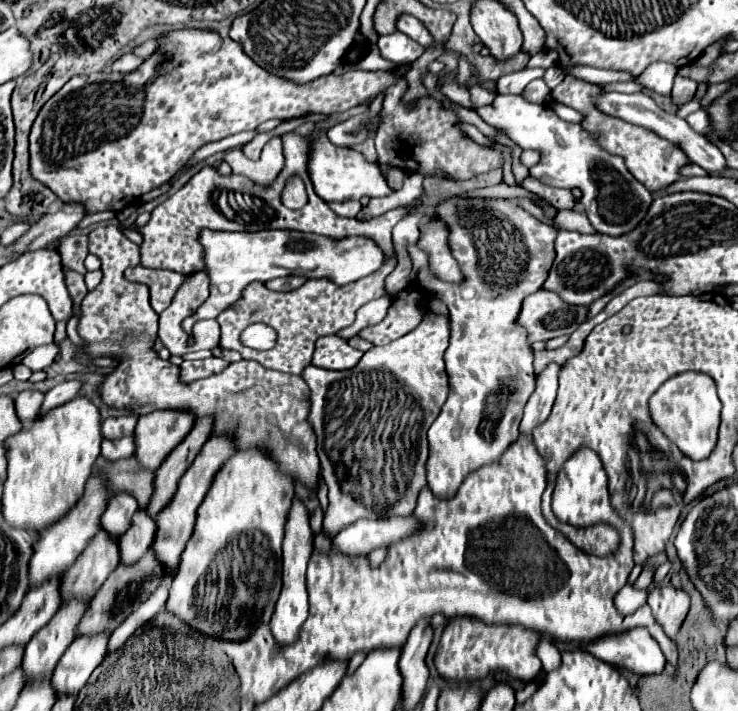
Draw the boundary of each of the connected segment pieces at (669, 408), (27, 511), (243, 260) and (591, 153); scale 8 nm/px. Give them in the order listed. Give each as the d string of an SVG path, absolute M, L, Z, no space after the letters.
M684 372L658 388L650 398L652 420L662 428L666 438L670 438L688 458L700 460L706 458L716 444L718 426L720 426L722 402L716 392L716 384L708 374L702 372Z
M74 398L68 404L52 410L50 414L42 414L32 428L26 432L14 434L8 444L8 478L4 482L4 496L2 496L2 514L4 520L12 528L40 532L60 520L80 498L84 492L84 484L92 474L92 464L100 454L100 412L88 398Z
M202 230L200 244L204 246L204 270L210 278L210 298L200 306L194 315L182 322L182 327L191 333L198 320L215 319L224 308L234 304L242 290L254 282L268 282L278 276L302 274L308 278L330 278L332 282L344 286L366 274L376 272L382 262L382 250L374 244L374 240L366 236L352 236L340 242L334 242L326 236L304 234L296 230L262 230L262 232L218 232L218 230Z
M498 94L492 104L476 108L476 112L492 128L506 130L508 138L522 150L532 148L542 154L540 162L530 168L530 174L542 184L552 188L580 188L584 192L586 216L594 230L608 236L620 236L622 232L636 228L644 218L652 202L652 194L634 180L634 176L630 176L620 156L612 156L602 150L594 136L584 132L580 124L564 122L548 104L530 104L516 94Z

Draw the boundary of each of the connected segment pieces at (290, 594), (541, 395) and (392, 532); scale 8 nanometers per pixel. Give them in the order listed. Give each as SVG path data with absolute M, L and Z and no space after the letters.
M294 500L292 508L290 508L290 516L288 516L288 524L286 524L286 536L284 536L284 572L282 572L282 594L276 602L276 610L270 622L270 630L274 634L274 638L278 640L278 644L294 644L298 640L300 628L308 618L308 588L306 588L306 568L310 562L310 556L314 552L312 546L312 530L308 524L308 510L304 508L302 502Z
M548 364L546 370L542 370L536 376L536 390L532 392L522 424L520 424L520 432L528 434L530 428L536 428L542 420L546 420L544 416L550 414L550 408L554 406L556 400L556 392L558 392L558 364Z
M412 516L406 518L378 518L378 520L358 520L344 530L340 530L332 544L338 552L350 556L366 556L374 548L388 546L394 540L400 540L414 532L418 522Z

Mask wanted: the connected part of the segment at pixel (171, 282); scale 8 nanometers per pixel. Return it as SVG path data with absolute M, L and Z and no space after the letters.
M142 266L128 268L124 276L126 280L140 282L150 288L150 304L158 314L170 304L174 292L178 290L178 284L182 284L184 280L184 276L178 272L160 270L160 268L142 268Z

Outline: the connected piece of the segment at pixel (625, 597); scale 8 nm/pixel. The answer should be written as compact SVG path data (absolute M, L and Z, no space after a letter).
M624 586L614 598L614 606L620 614L630 614L646 604L647 596L647 590L634 590L632 586Z

